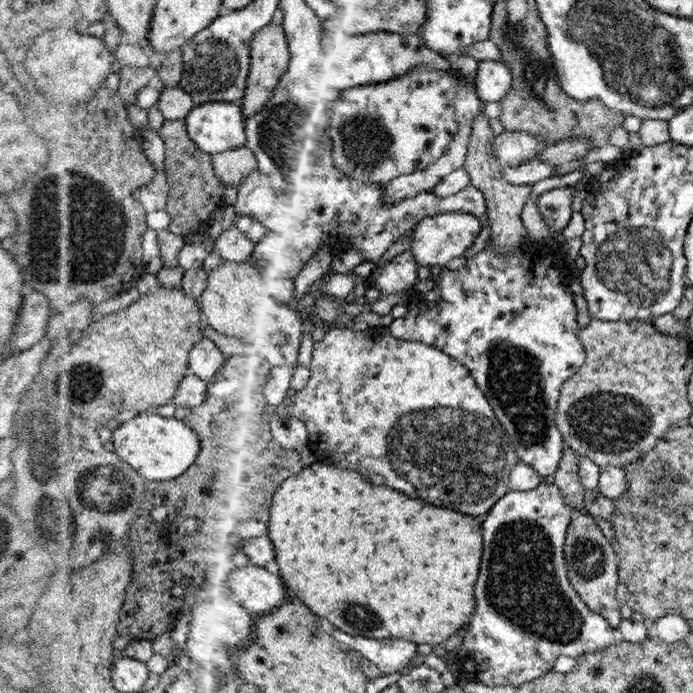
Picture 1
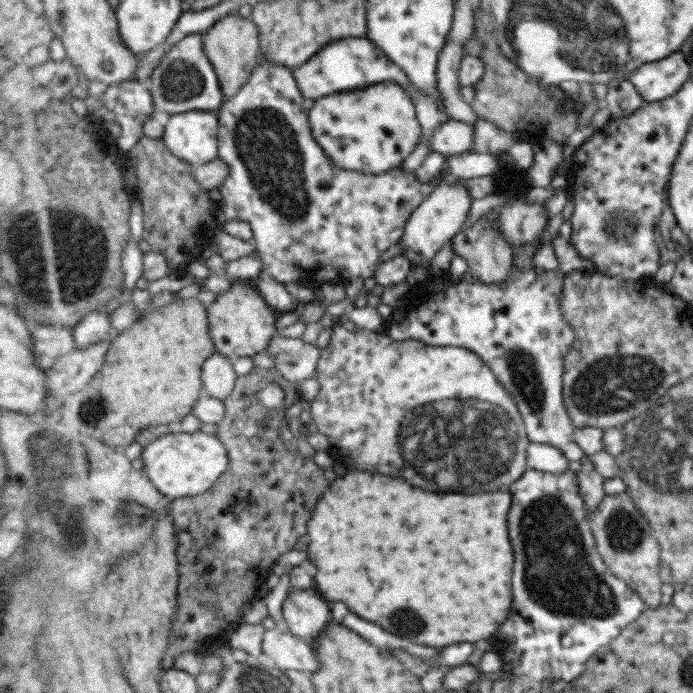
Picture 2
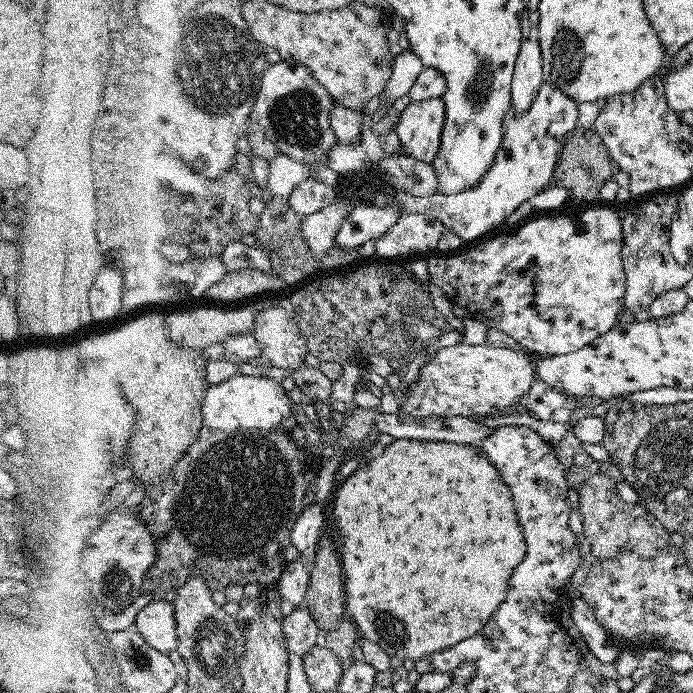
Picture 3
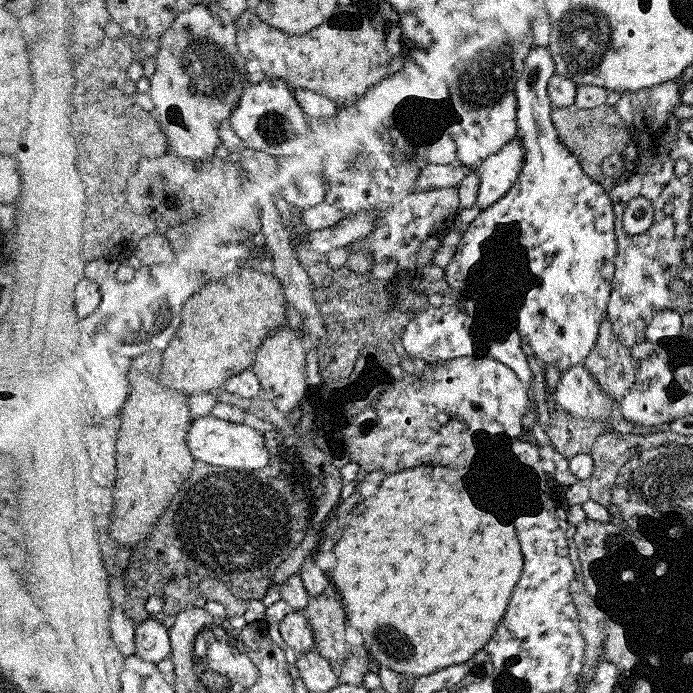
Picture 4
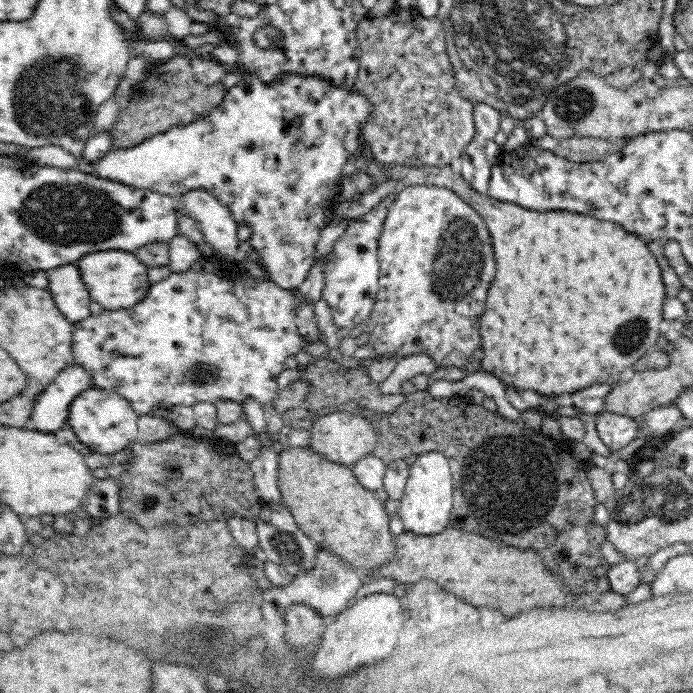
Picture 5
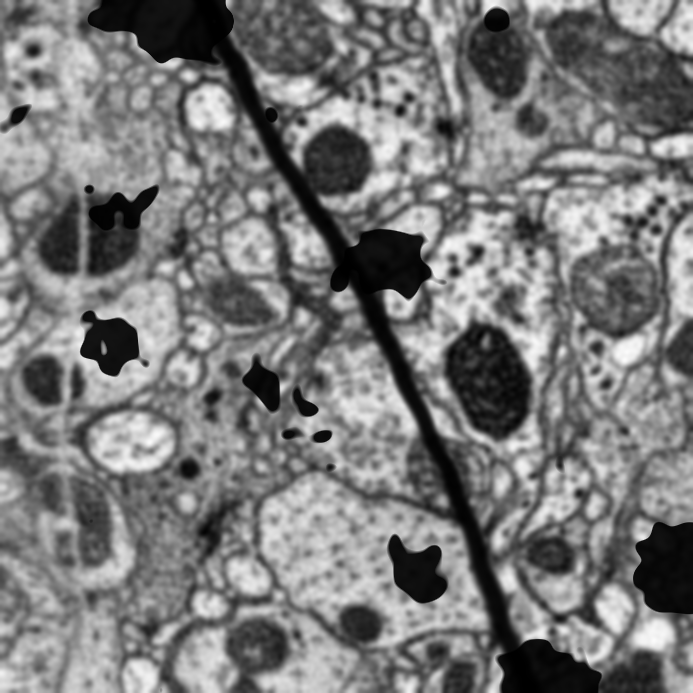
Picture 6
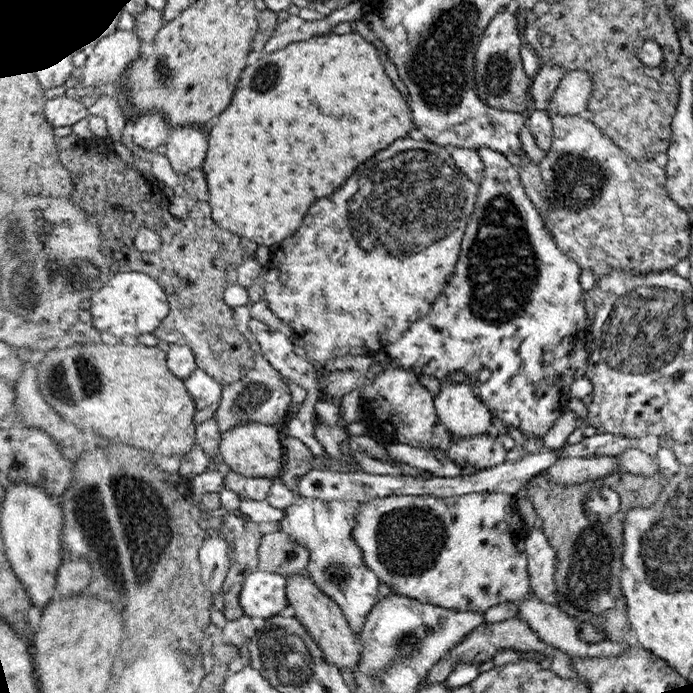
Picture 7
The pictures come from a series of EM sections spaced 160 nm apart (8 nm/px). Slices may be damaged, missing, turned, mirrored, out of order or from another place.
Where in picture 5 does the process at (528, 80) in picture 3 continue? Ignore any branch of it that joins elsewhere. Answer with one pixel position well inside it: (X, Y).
(281, 151)

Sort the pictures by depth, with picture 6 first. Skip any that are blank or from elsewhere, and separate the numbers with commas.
6, 7, 1, 2, 5, 4, 3

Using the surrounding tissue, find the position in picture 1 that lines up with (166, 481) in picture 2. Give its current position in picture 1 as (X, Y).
(146, 461)

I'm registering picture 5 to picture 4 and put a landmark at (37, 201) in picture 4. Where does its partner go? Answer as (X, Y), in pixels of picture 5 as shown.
(194, 646)

